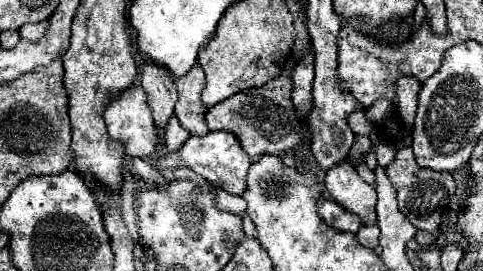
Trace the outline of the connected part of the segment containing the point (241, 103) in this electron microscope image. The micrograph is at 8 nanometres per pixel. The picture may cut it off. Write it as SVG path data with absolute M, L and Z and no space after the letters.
M289 57L285 61L285 67L281 69L281 73L277 77L273 77L271 81L267 81L265 85L245 89L241 93L235 93L233 97L213 105L205 115L207 127L211 131L221 131L223 129L223 131L233 133L241 141L241 147L253 159L263 155L263 153L281 155L281 153L293 149L295 145L299 145L301 137L305 135L305 127L297 119L295 105L291 101L291 93L293 93L291 71L295 67L293 63L295 63L293 57Z

